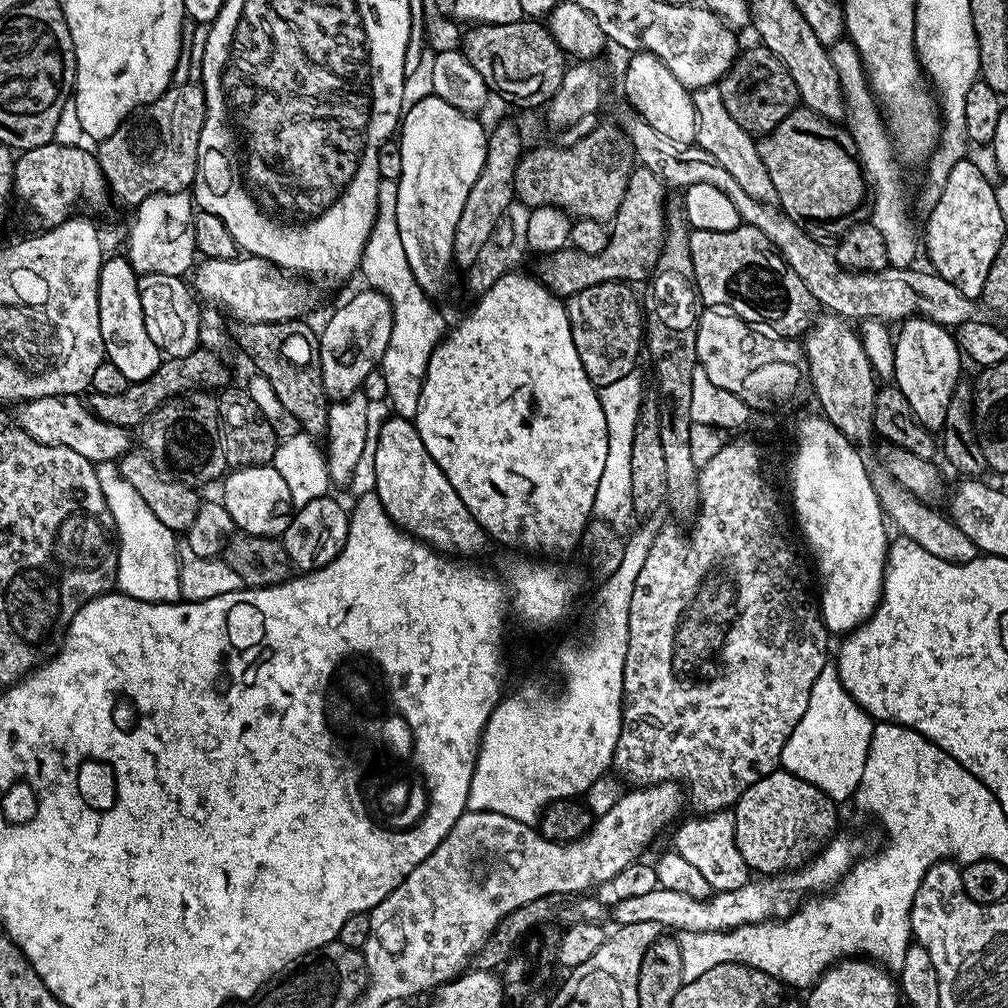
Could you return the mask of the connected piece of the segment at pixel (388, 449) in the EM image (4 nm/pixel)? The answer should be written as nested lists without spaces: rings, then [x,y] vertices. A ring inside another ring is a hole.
[[[395,414],[388,417],[378,434],[374,469],[376,497],[382,502],[388,517],[409,536],[431,544],[433,549],[451,550],[460,558],[476,558],[490,544],[488,533],[473,518],[470,510],[466,510],[466,502],[458,498],[458,490],[450,486],[438,462],[430,458],[430,450],[426,450],[412,420]]]

